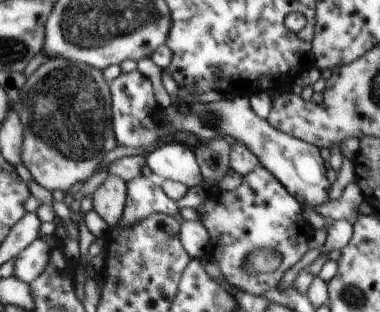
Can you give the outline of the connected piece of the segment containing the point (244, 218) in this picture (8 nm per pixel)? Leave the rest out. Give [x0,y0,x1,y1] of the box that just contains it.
[195,166,315,295]

